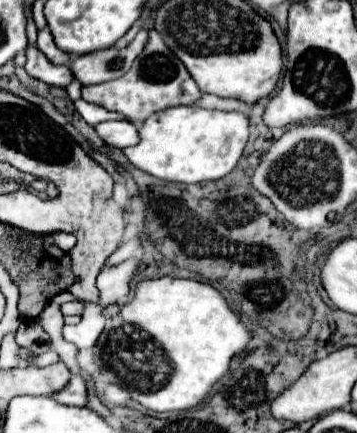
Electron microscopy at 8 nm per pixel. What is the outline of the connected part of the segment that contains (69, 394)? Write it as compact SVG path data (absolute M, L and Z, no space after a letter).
M73 375L71 383L67 383L67 387L63 391L59 391L51 397L55 397L55 401L59 401L63 405L77 405L77 407L85 407L89 401L87 385L85 385L81 375Z

